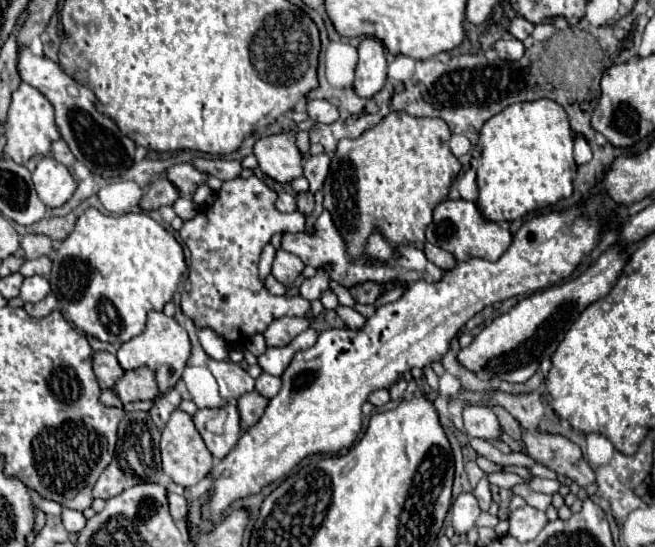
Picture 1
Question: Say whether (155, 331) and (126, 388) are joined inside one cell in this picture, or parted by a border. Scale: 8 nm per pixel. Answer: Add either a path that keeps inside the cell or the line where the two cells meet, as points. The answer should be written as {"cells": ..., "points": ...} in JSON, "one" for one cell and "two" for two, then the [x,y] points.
{"cells":"two","points":[[125,371],[140,369],[141,367],[149,367],[149,369],[154,369],[157,378],[157,385],[159,386],[160,391],[158,397]]}

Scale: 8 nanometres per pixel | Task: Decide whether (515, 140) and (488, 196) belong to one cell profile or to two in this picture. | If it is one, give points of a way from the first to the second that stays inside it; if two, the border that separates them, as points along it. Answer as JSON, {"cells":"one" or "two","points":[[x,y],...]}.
{"cells":"one","points":[[521,174],[513,178],[507,188],[490,193]]}

